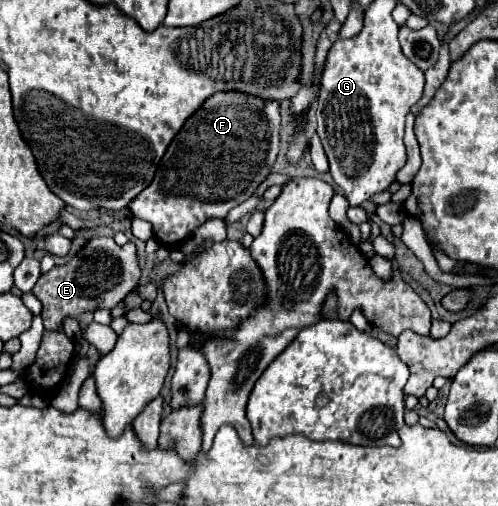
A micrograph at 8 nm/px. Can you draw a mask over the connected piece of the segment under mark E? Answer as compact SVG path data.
M98 236L88 240L66 264L52 268L48 274L42 274L32 294L40 298L44 310L42 320L46 330L62 330L64 318L78 318L84 312L96 312L98 308L112 310L118 306L140 280L140 262L138 248L134 242L118 246L114 238Z

